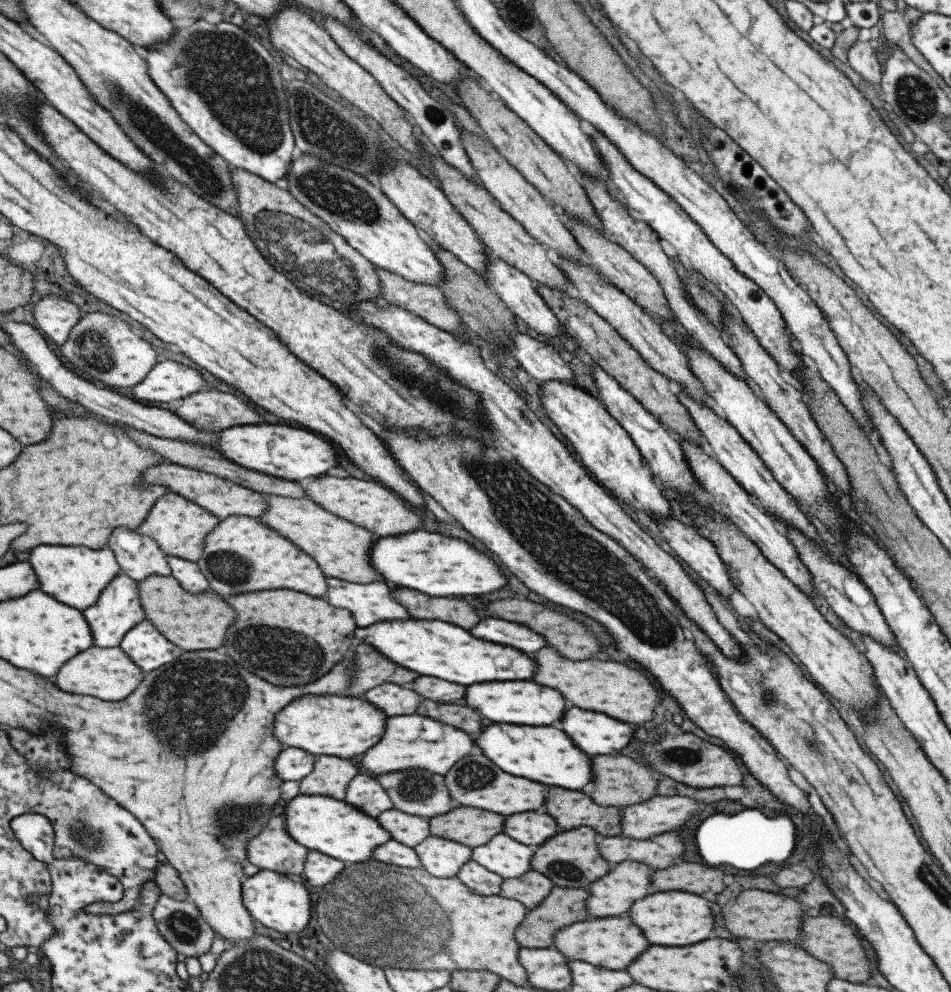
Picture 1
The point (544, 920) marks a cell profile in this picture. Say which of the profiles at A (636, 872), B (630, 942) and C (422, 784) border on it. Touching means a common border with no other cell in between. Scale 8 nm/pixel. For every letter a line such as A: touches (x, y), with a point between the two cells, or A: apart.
A: touches (585, 904)
B: touches (562, 928)
C: apart

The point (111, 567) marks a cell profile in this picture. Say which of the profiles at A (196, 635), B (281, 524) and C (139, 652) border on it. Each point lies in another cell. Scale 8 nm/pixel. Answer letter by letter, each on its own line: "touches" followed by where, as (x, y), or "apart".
A: apart
B: apart
C: apart

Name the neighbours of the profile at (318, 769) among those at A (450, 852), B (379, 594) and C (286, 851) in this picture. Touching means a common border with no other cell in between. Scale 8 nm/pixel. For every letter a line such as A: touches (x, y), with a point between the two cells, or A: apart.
A: apart
B: apart
C: apart

